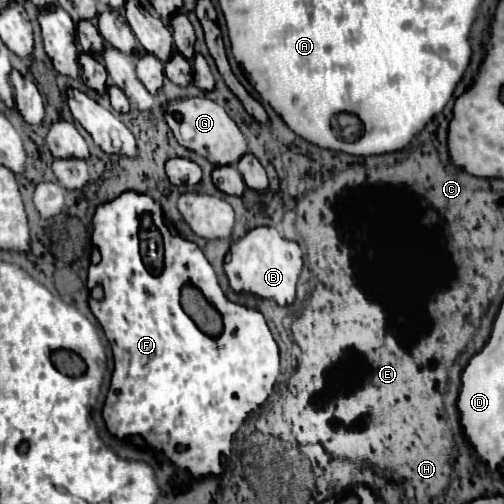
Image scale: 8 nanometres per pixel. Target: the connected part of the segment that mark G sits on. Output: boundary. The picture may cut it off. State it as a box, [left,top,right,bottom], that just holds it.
[167,97,249,167]

